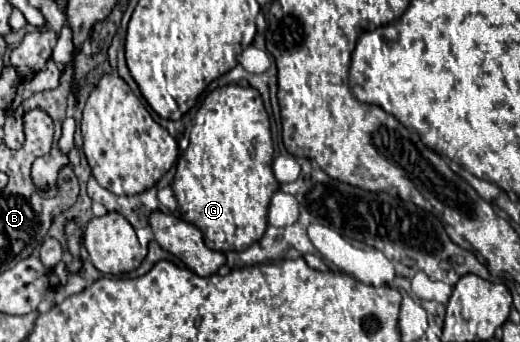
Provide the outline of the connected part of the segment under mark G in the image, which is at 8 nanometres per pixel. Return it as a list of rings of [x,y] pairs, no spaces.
[[[226,85],[206,95],[194,119],[190,145],[181,152],[176,162],[172,191],[178,199],[180,217],[188,223],[194,223],[202,231],[204,243],[210,249],[222,251],[222,253],[244,251],[264,235],[268,225],[266,221],[268,205],[272,195],[280,187],[272,171],[273,153],[268,113],[264,109],[260,93],[254,87]]]

